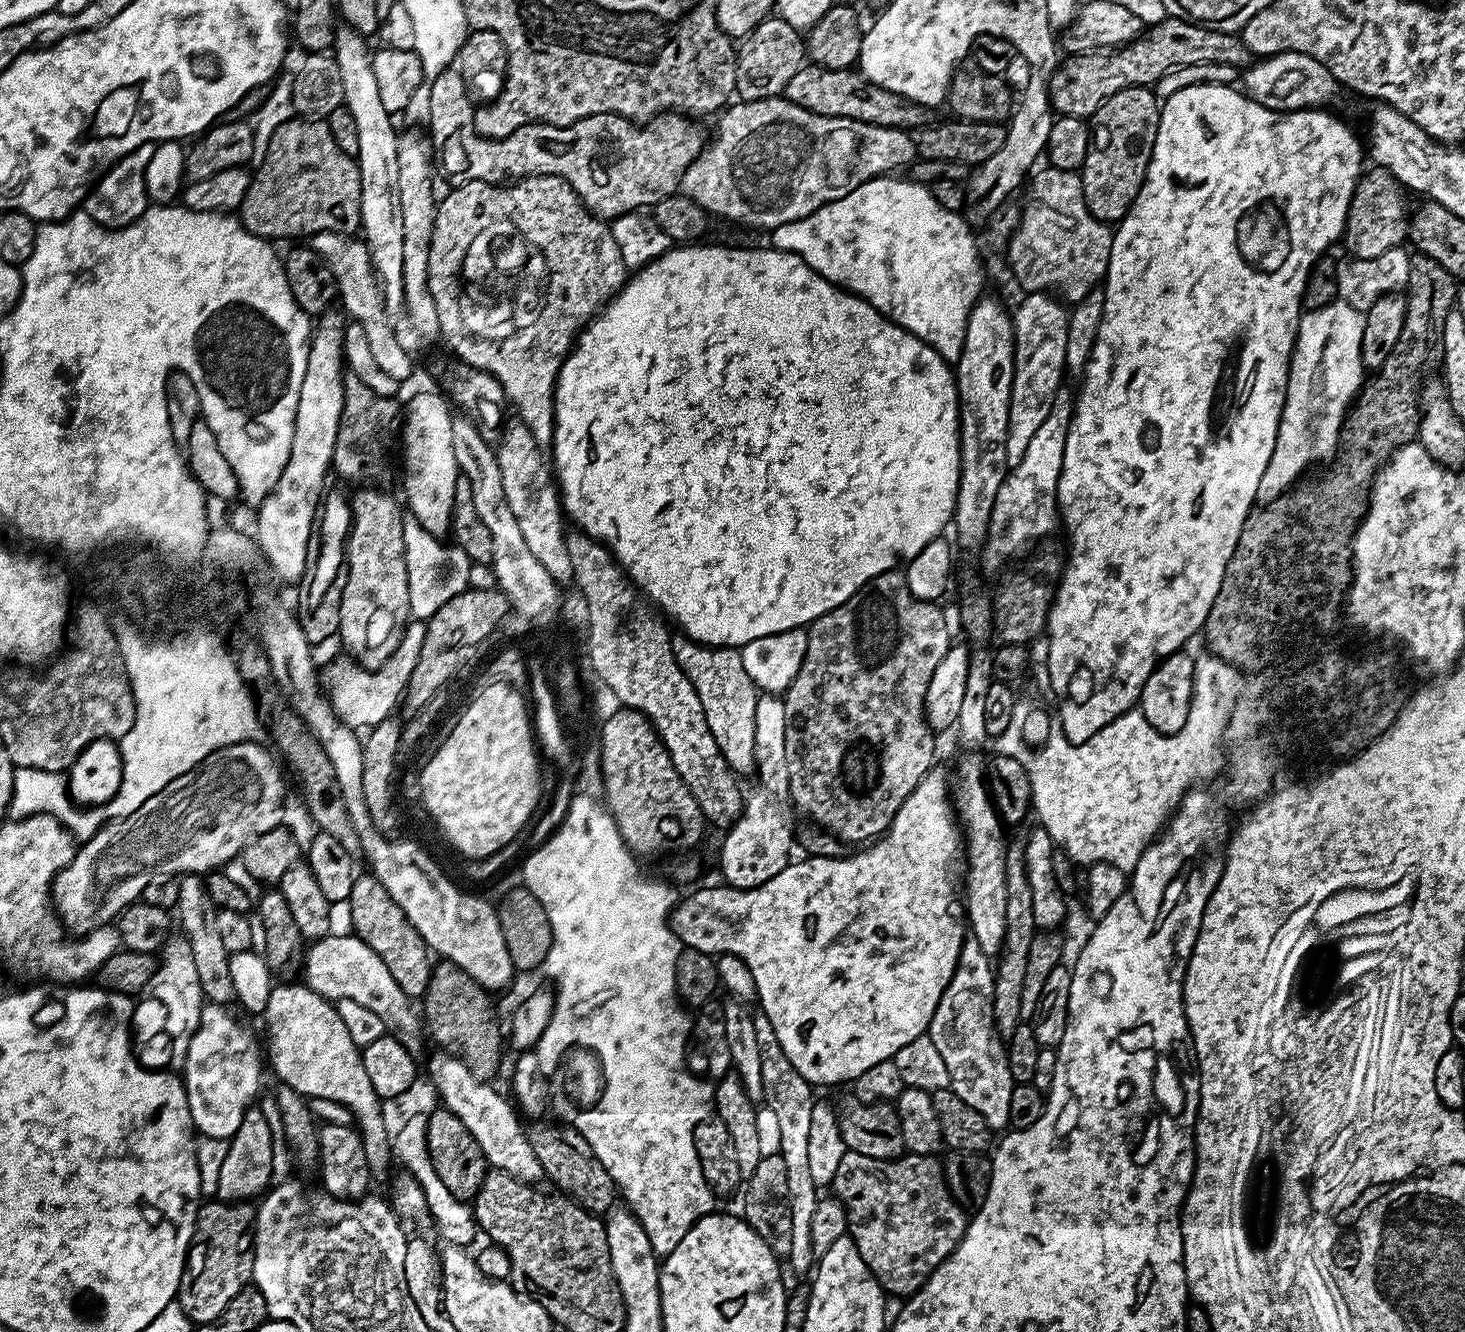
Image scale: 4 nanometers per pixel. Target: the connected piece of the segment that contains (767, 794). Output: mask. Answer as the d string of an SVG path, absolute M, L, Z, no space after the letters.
M764 694L757 699L754 714L754 746L756 750L756 766L754 777L756 785L752 793L745 795L742 800L740 817L732 827L723 833L724 841L720 844L720 872L724 875L723 883L730 888L757 888L774 874L778 874L790 862L788 856L794 848L794 832L792 836L792 812L794 805L788 790L788 767L786 766L786 710L783 699L772 694Z

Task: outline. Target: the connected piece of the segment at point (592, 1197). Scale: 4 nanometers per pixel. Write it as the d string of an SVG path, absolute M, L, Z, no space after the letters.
M540 1122L529 1123L526 1131L528 1141L544 1167L545 1177L552 1179L563 1195L574 1198L586 1211L607 1213L617 1203L618 1189L602 1162L598 1162L598 1158L590 1150L590 1142L586 1142L586 1138L582 1138L582 1134L578 1134L578 1130L571 1126L559 1128L556 1124L548 1124L543 1128L538 1123Z

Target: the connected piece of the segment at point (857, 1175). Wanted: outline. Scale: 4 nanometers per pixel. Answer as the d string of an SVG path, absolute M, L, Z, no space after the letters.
M845 1151L838 1174L834 1174L832 1179L831 1191L836 1191L833 1192L835 1199L848 1212L847 1235L852 1237L862 1254L862 1262L866 1262L889 1296L913 1296L928 1281L928 1275L958 1246L964 1231L968 1229L969 1213L950 1194L944 1177L944 1165L936 1159L935 1155L905 1154L898 1160L875 1160L857 1152Z

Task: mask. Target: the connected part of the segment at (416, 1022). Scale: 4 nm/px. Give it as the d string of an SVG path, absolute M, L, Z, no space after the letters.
M355 934L336 935L323 936L307 945L302 956L303 983L331 1002L349 1000L366 1006L366 1010L374 1010L389 1033L395 1034L410 1050L415 1049L416 1035L422 1032L422 1020L417 1009L416 1012L412 1009L413 1001L400 989L398 982L394 982L390 970L386 970L386 962Z

